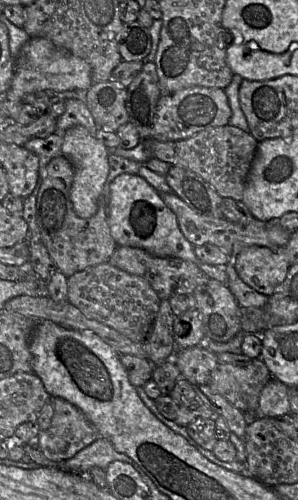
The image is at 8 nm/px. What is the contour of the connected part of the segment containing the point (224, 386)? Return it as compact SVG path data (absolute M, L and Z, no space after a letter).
M260 358L247 365L219 362L211 374L210 388L244 413L256 413L260 394L272 375Z

